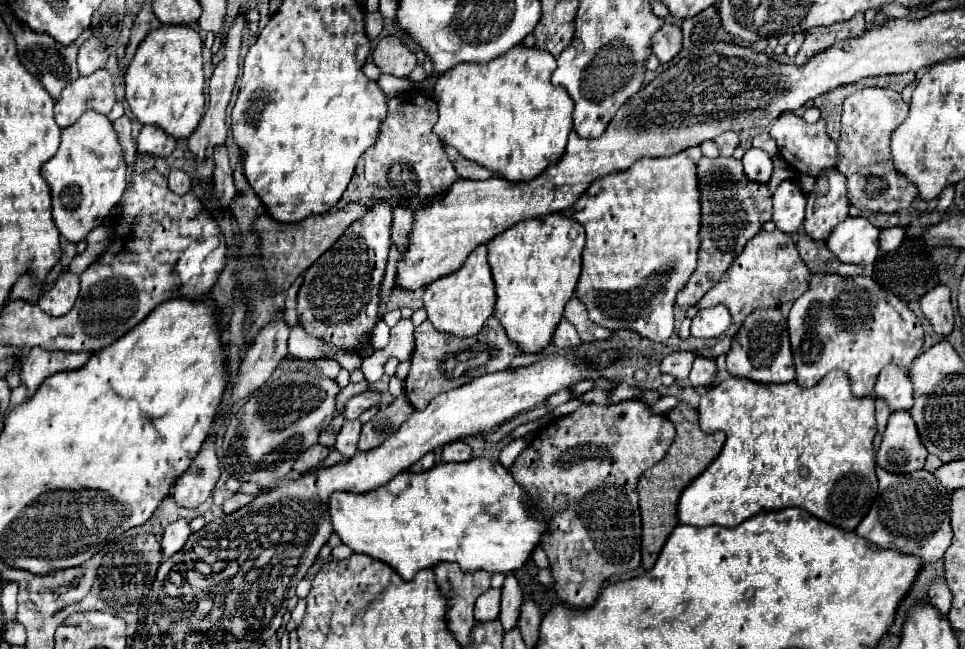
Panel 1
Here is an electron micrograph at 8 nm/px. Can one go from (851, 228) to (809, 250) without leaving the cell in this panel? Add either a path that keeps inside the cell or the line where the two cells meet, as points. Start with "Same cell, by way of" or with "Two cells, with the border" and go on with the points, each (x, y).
Two cells, with the border (826, 241), (828, 249), (830, 249), (830, 251), (834, 253), (834, 255), (840, 261), (842, 261), (842, 263), (854, 264), (866, 268)

